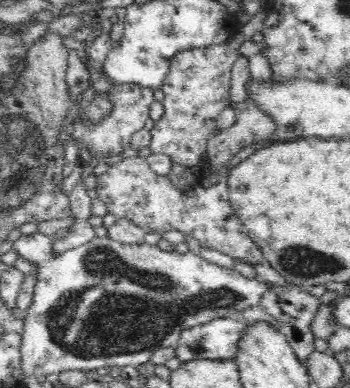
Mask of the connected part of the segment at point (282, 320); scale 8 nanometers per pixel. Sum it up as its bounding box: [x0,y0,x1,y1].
[260,282,320,371]

